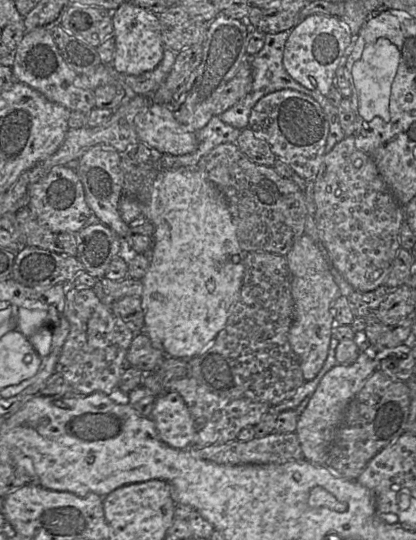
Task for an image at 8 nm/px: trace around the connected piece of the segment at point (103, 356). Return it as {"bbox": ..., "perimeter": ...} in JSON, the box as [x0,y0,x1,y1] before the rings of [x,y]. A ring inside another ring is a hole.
{"bbox":[55,286,136,396],"perimeter":[[[68,286],[65,296],[64,315],[70,331],[55,372],[70,386],[72,395],[88,396],[95,392],[110,395],[117,389],[127,367],[126,354],[136,333],[103,305],[92,289]]]}

